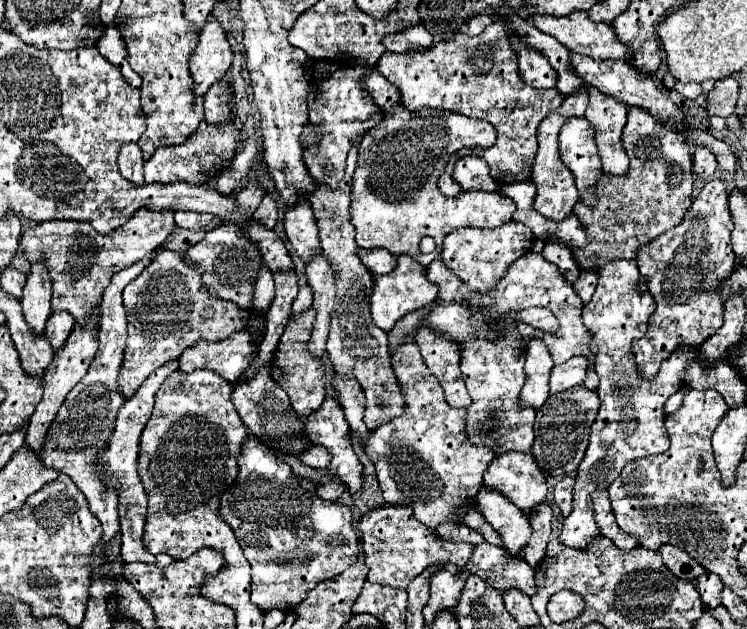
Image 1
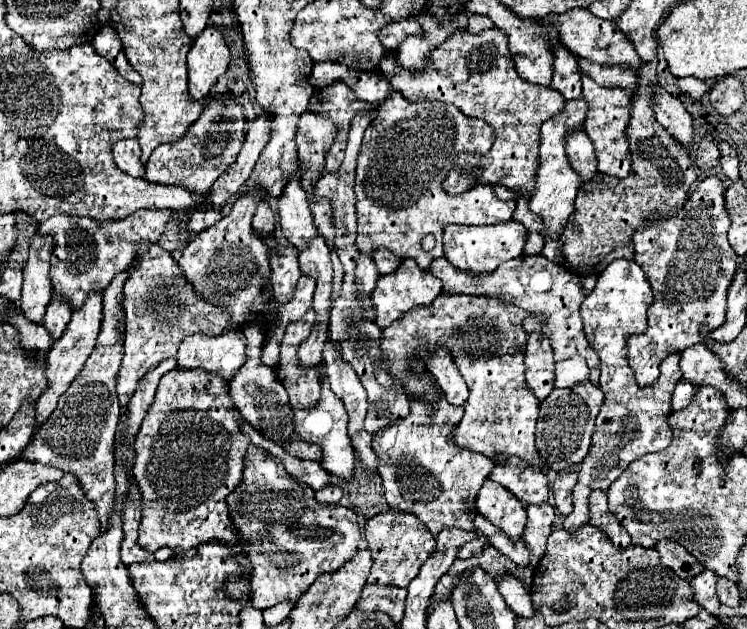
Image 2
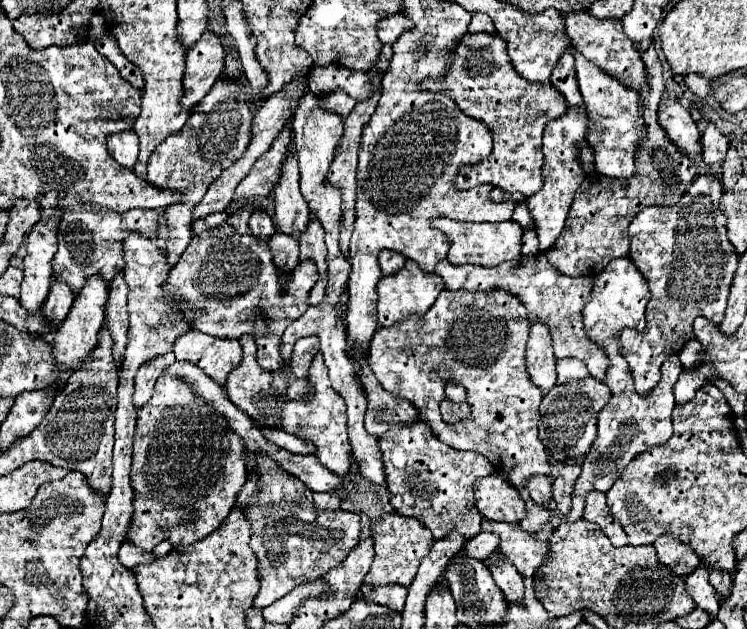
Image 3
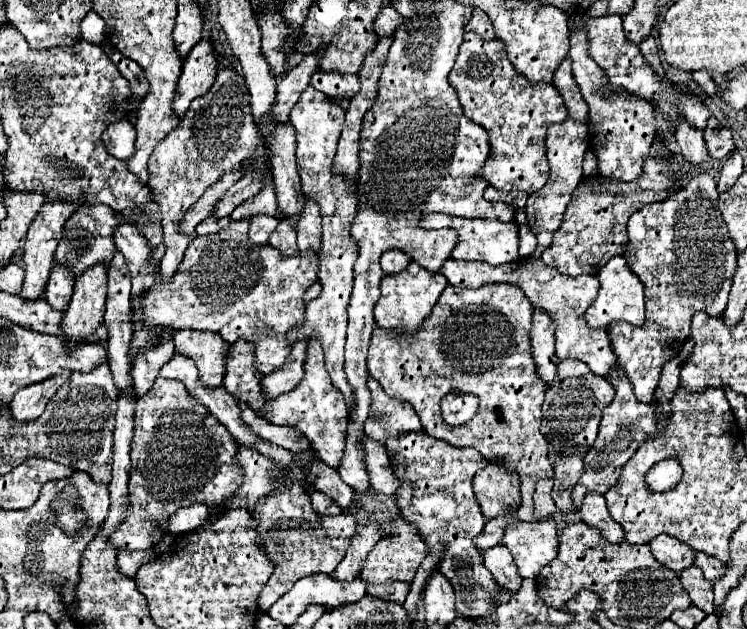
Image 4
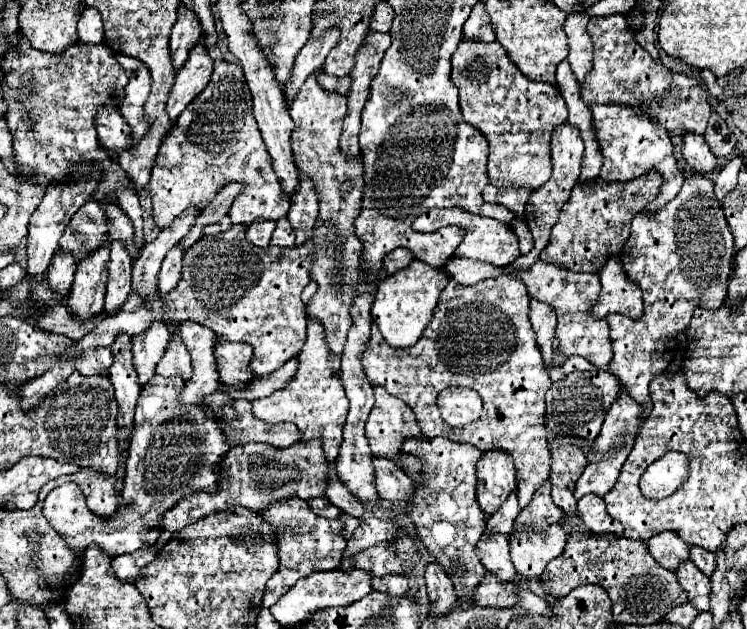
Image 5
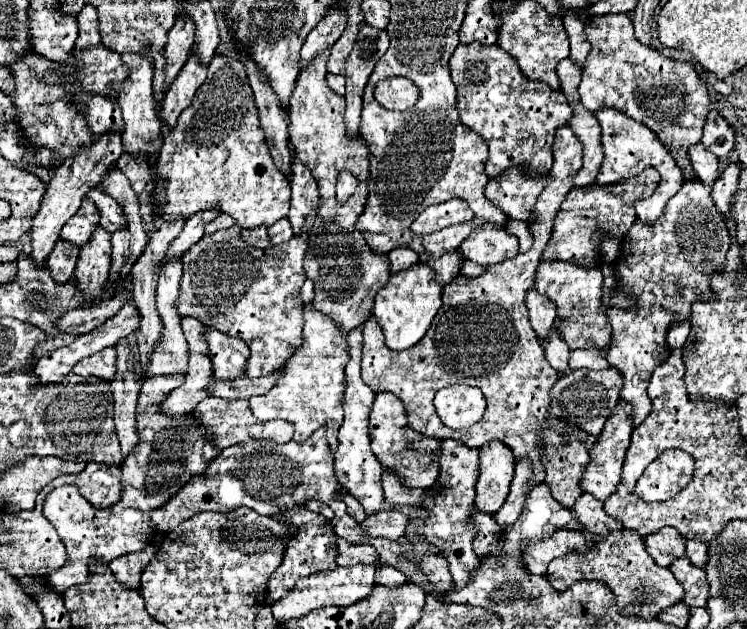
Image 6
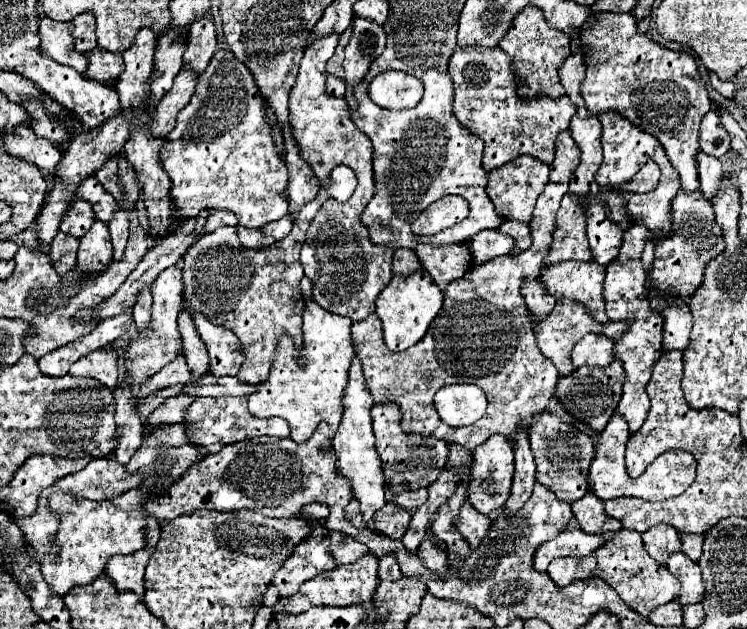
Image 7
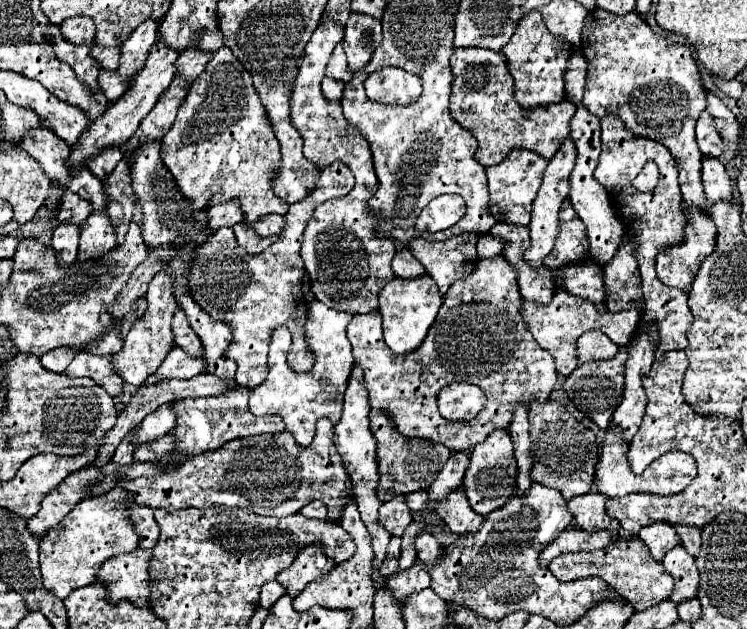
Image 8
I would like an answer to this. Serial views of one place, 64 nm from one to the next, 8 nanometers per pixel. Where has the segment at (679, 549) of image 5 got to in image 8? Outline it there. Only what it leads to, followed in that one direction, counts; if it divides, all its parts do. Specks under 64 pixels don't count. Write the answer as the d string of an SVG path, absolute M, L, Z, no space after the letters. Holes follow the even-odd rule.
M652 522L652 524L644 526L638 532L638 538L650 548L650 554L658 562L664 558L664 554L668 550L672 550L674 546L680 544L680 538L674 532L674 526L672 524L664 524L664 522Z

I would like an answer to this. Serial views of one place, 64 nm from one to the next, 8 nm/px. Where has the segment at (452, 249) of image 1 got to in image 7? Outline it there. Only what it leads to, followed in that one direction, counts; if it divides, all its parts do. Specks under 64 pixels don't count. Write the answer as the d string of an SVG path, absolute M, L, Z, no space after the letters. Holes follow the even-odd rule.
M444 196L432 202L412 224L416 234L436 234L442 224L458 224L468 216L468 202L460 196ZM484 230L484 232L478 232L472 240L468 240L468 246L472 248L474 262L482 264L494 256L510 254L514 240L510 236L500 234L498 230Z

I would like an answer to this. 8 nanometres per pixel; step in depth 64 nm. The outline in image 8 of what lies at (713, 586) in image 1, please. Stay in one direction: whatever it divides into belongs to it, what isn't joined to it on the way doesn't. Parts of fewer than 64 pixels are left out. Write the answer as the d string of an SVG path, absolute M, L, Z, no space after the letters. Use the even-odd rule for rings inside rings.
M682 544L672 548L664 556L662 568L674 578L674 590L672 590L668 600L680 602L680 600L688 600L688 598L696 596L698 570L696 570L696 564L694 564L694 556L688 556L688 552Z

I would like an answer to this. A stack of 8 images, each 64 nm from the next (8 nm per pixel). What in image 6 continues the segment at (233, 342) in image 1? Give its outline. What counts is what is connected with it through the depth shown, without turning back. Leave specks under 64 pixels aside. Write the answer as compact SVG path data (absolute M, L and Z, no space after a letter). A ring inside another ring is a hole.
M188 316L182 318L182 330L190 352L188 374L186 374L186 382L174 392L170 392L170 396L162 402L160 408L166 416L176 416L176 418L186 416L202 398L208 396L206 386L212 378L212 364L210 364L208 344L200 328L202 324L196 318L188 318Z

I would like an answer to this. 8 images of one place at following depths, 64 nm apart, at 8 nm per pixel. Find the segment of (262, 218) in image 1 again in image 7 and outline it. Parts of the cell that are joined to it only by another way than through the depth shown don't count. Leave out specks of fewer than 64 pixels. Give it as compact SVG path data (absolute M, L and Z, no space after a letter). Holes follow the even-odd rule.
M236 226L238 230L238 238L242 242L242 246L246 248L262 248L262 244L270 244L272 238L260 234L258 230L252 230L252 228L244 228L244 226Z

